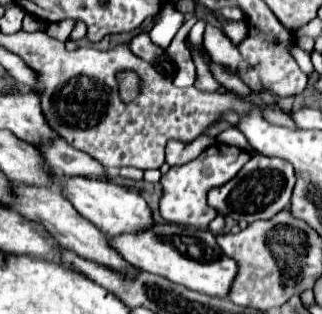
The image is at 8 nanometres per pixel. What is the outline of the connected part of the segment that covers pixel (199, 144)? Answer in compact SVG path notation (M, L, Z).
M202 134L196 140L192 140L190 144L184 144L182 140L170 140L166 146L166 162L172 164L186 164L190 160L194 160L202 150L206 150L208 146L216 144L216 138Z

